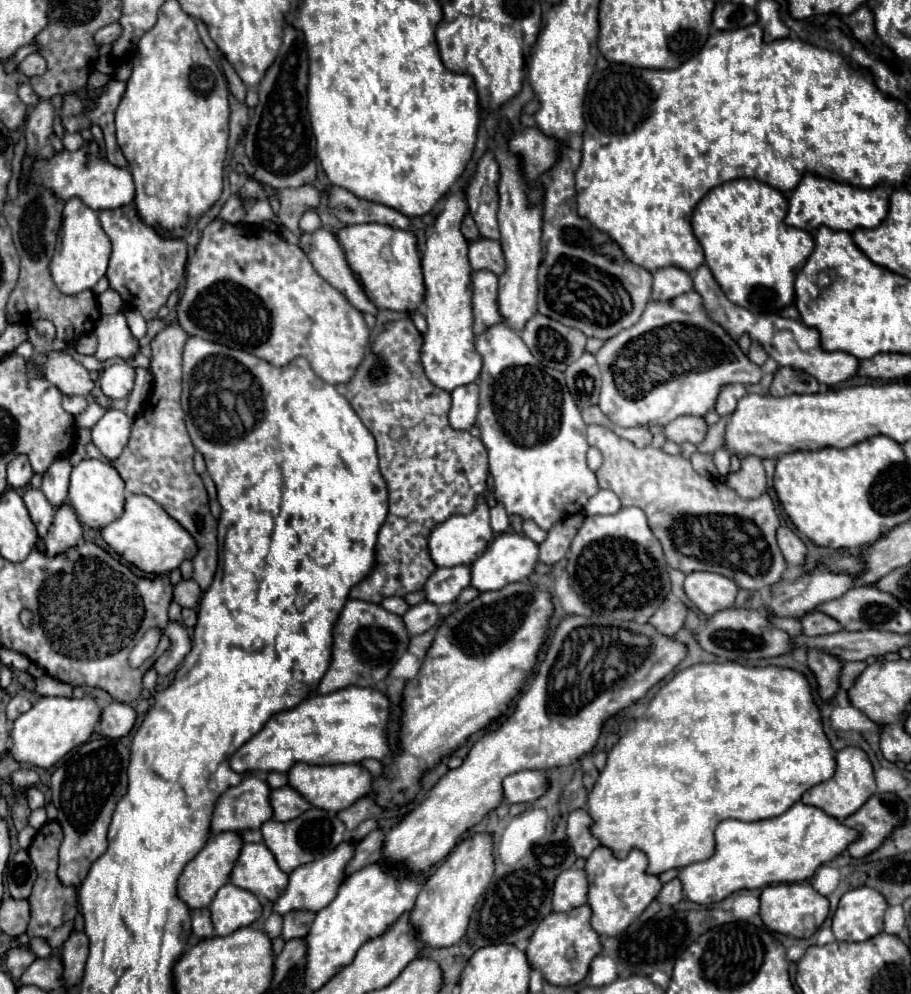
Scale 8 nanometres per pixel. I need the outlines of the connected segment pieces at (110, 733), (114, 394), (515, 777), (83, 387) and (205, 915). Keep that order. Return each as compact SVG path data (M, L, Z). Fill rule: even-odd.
M114 702L102 710L100 730L104 736L118 740L118 738L124 738L132 730L134 722L136 722L134 708L122 702Z
M126 362L112 364L102 370L100 388L112 400L126 398L130 394L130 390L134 388L134 378L136 378L136 372L130 364L126 364Z
M524 770L510 774L504 780L506 802L534 802L548 790L548 778L538 770Z
M50 354L44 364L46 378L60 388L62 394L70 396L90 396L94 388L94 380L90 378L90 372L76 360L72 360L66 354Z
M208 908L192 910L192 932L198 938L210 938L210 936L214 936L214 926L212 926L210 910Z

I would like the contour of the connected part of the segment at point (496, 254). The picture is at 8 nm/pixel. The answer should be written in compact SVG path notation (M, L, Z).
M482 238L478 242L472 242L468 258L470 258L472 270L490 270L496 276L500 276L504 272L504 268L506 268L502 248L500 248L500 244L496 240Z

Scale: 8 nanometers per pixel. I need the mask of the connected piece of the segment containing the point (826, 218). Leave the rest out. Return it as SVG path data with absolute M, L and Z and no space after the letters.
M804 174L798 188L790 196L786 224L800 230L816 230L820 226L854 232L856 228L878 228L888 216L888 190L878 186L872 190L854 188L814 174Z

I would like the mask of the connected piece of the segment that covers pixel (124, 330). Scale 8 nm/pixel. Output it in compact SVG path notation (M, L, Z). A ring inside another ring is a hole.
M122 312L114 316L102 316L100 322L96 324L94 334L98 336L98 350L96 350L98 360L110 360L110 358L130 360L140 350L138 340L132 336Z

